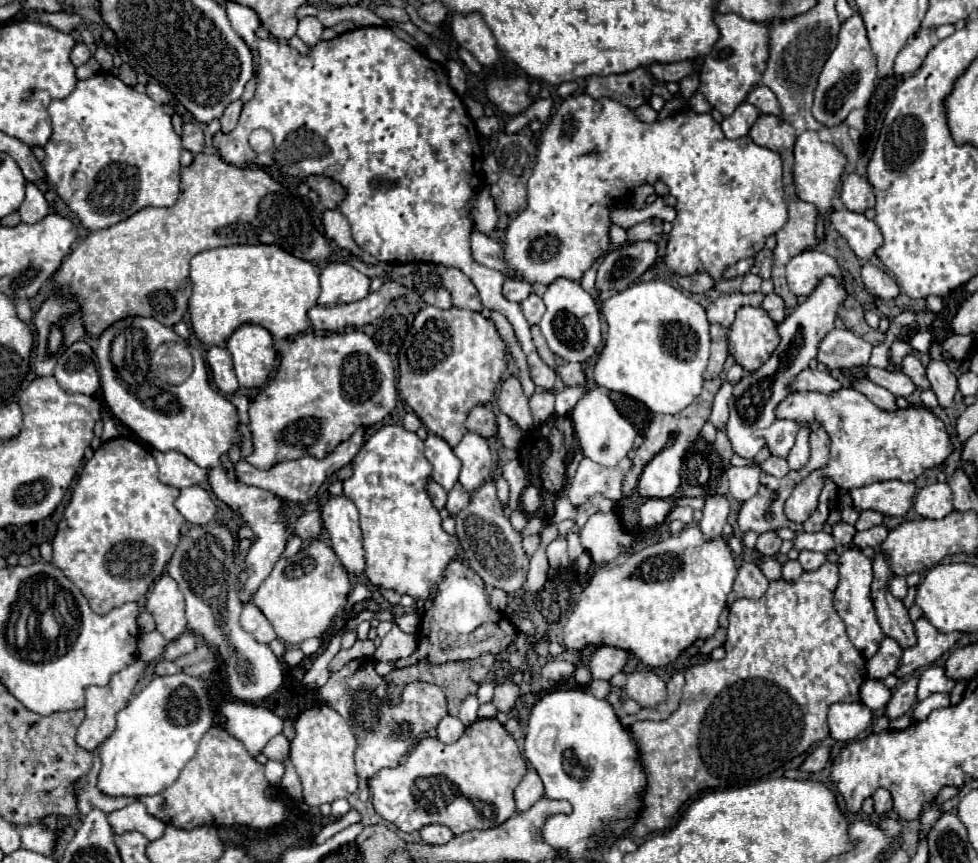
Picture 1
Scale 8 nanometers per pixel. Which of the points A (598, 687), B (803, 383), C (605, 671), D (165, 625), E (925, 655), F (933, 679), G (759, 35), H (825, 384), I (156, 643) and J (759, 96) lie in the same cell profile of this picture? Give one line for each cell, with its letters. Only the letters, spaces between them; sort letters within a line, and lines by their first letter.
A
B H
C
D
E
F
G
I
J

